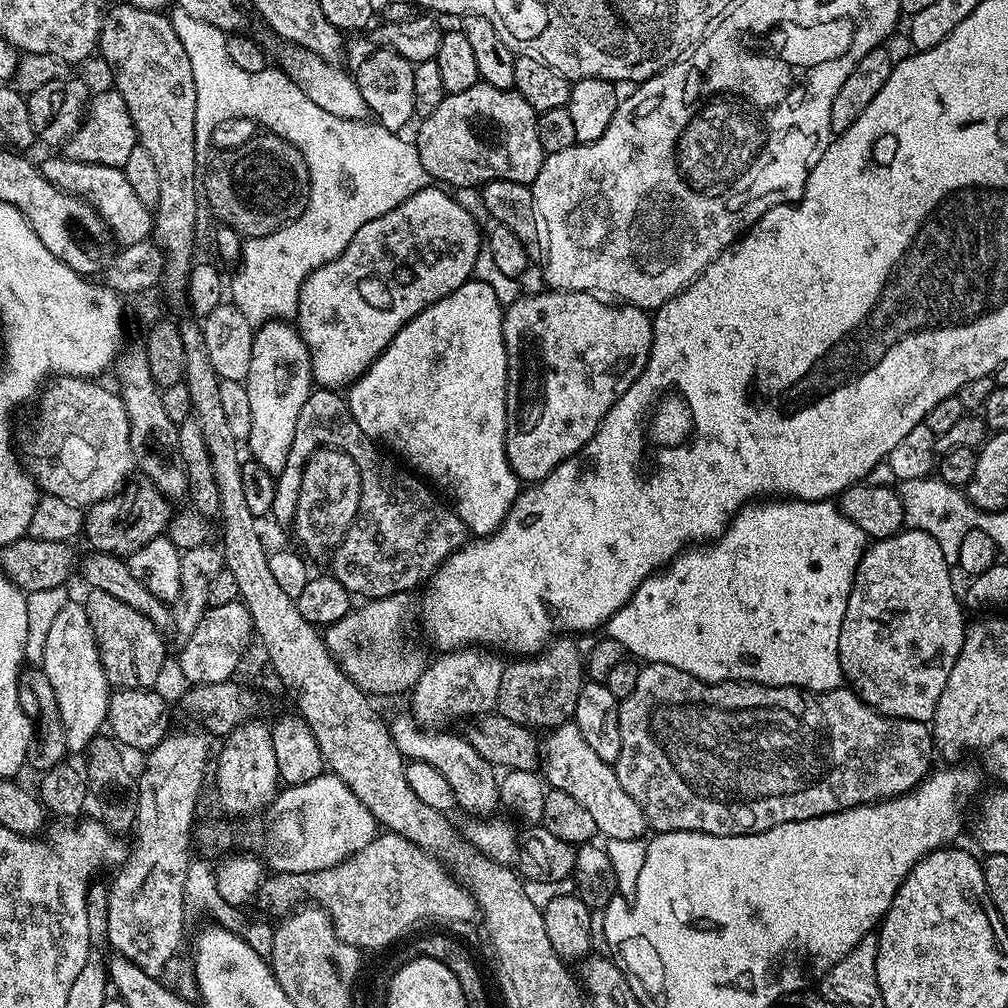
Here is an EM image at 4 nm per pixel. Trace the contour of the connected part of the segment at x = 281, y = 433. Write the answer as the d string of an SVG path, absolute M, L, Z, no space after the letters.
M272 318L261 323L255 329L252 337L252 357L246 387L250 404L250 426L246 443L252 451L252 456L257 465L265 472L280 474L284 471L284 464L288 460L288 450L292 445L292 436L296 432L296 419L302 406L308 401L310 389L313 387L312 365L308 353L304 351L304 343L300 334L291 323L283 324L283 319Z

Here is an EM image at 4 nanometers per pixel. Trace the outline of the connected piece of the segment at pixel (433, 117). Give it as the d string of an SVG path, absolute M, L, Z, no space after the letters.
M477 82L470 86L470 90L445 95L435 110L419 121L420 129L417 130L416 136L414 135L418 158L429 177L444 186L453 184L456 188L472 188L475 184L483 186L491 180L509 180L531 185L544 170L546 155L542 146L538 146L537 115L520 97L519 92Z

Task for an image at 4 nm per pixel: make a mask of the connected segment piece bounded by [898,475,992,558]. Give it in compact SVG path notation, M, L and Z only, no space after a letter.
M931 475L899 481L898 491L905 521L917 531L934 538L946 558L956 557L962 538L971 528L992 524L990 512L977 508L961 489L952 488L945 480Z

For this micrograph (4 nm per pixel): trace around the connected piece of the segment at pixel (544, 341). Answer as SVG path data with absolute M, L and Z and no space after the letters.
M556 291L560 292L540 292L537 296L513 299L500 317L508 359L508 380L504 384L504 451L520 482L544 479L562 461L573 459L583 449L610 406L620 397L620 379L641 363L652 345L652 321L645 309L630 303L620 306L624 308L607 308L600 301L603 299L593 293Z

